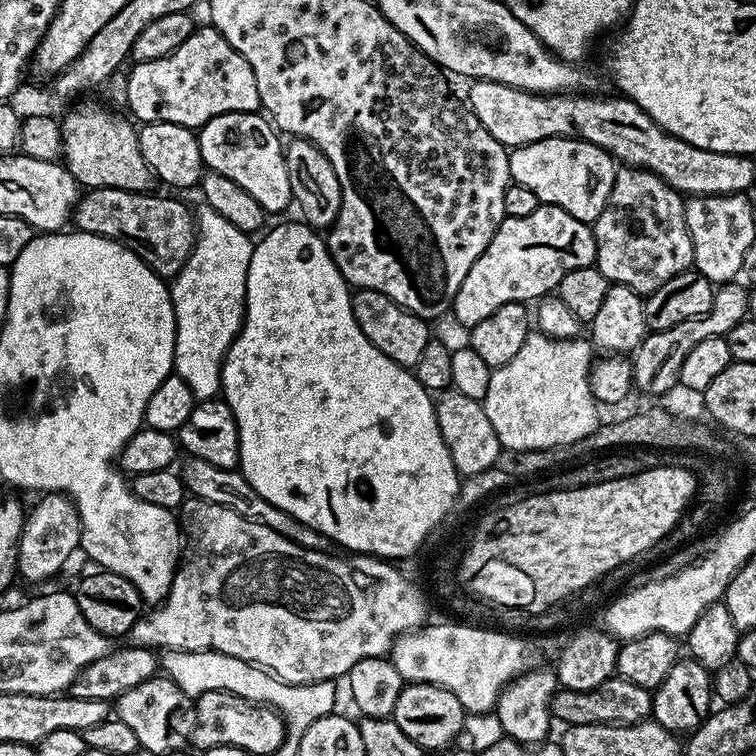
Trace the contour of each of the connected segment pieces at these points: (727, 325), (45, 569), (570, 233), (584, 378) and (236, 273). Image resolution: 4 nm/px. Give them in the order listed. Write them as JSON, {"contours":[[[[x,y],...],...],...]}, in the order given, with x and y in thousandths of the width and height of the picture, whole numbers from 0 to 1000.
{"contours":[[[[979,373],[951,377],[942,388],[942,403],[935,418],[897,426],[897,431],[886,431],[874,439],[858,438],[833,476],[840,512],[848,513],[857,524],[878,524],[889,512],[893,515],[899,507],[902,479],[907,475],[907,468],[913,468],[913,463],[923,458],[923,452],[946,444],[962,446],[963,439],[971,437],[971,431],[987,422],[991,417],[989,388],[991,382]]],[[[65,651],[49,661],[53,663],[36,679],[21,735],[25,766],[42,772],[77,761],[85,745],[106,725],[106,681],[95,657],[82,651]]],[[[716,270],[706,283],[696,283],[696,288],[668,286],[659,299],[653,315],[638,331],[638,336],[622,352],[622,362],[611,368],[611,378],[601,394],[595,409],[597,417],[603,417],[606,427],[614,437],[622,437],[638,426],[638,421],[648,421],[659,405],[669,405],[684,399],[708,398],[710,394],[726,390],[743,373],[743,368],[754,357],[782,354],[788,348],[788,316],[782,300],[774,292],[759,288],[749,278],[731,270]]],[[[705,438],[675,479],[651,488],[648,512],[638,533],[663,594],[742,593],[746,587],[763,587],[788,570],[791,530],[779,503],[786,460],[770,448],[735,450]]],[[[272,269],[258,276],[258,323],[237,361],[226,366],[225,385],[230,421],[233,422],[233,456],[230,458],[231,496],[251,511],[261,530],[282,528],[292,517],[291,491],[296,483],[296,471],[303,458],[316,442],[323,430],[323,401],[325,399],[325,368],[331,357],[331,341],[336,327],[336,317],[329,308],[315,304],[310,294],[299,294],[288,278],[283,278]]]]}

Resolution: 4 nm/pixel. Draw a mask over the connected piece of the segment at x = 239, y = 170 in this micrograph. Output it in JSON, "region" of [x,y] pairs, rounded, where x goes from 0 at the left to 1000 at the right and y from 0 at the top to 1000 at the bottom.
{"region":[[[306,148],[278,156],[262,179],[267,209],[279,226],[315,241],[325,257],[336,257],[351,282],[376,280],[381,270],[384,275],[388,262],[376,213],[377,192],[373,185],[370,190],[366,171],[344,148]]]}

